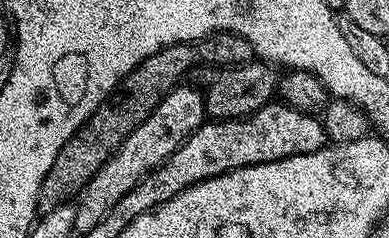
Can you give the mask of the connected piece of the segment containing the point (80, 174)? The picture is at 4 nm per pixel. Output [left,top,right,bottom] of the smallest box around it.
[37,31,256,216]

